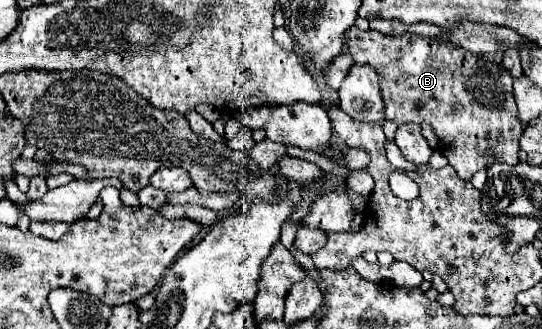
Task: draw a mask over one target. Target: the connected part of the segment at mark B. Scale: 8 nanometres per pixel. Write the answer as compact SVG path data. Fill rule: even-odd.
M358 27L350 29L348 37L348 51L356 63L368 63L376 69L380 87L382 87L382 101L384 101L384 119L402 123L426 123L432 125L440 153L448 159L448 163L456 169L458 177L464 181L476 173L476 147L484 149L484 145L494 147L504 163L516 165L518 163L518 139L524 131L518 109L512 95L512 75L500 63L484 61L478 55L470 55L460 47L450 47L438 43L438 39L424 39L418 35L400 35L400 37L386 37L378 31L362 31Z

